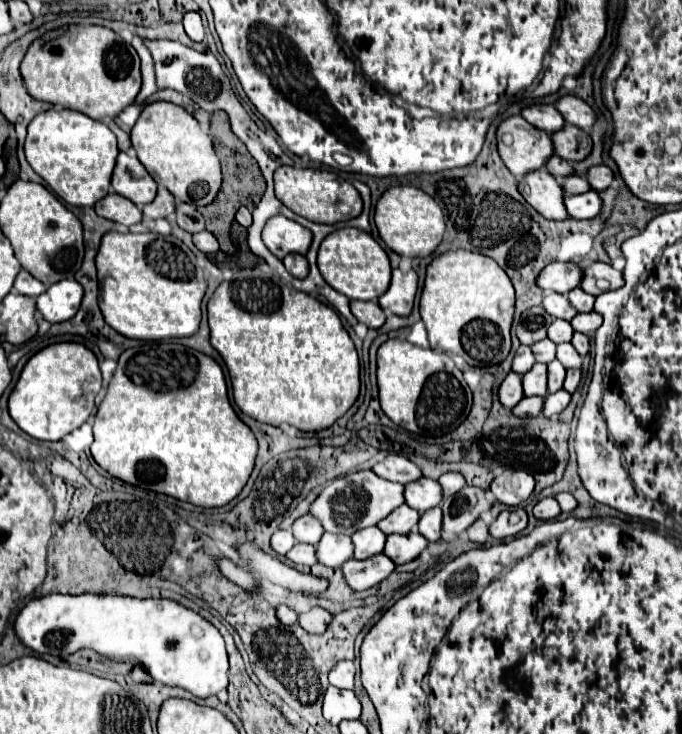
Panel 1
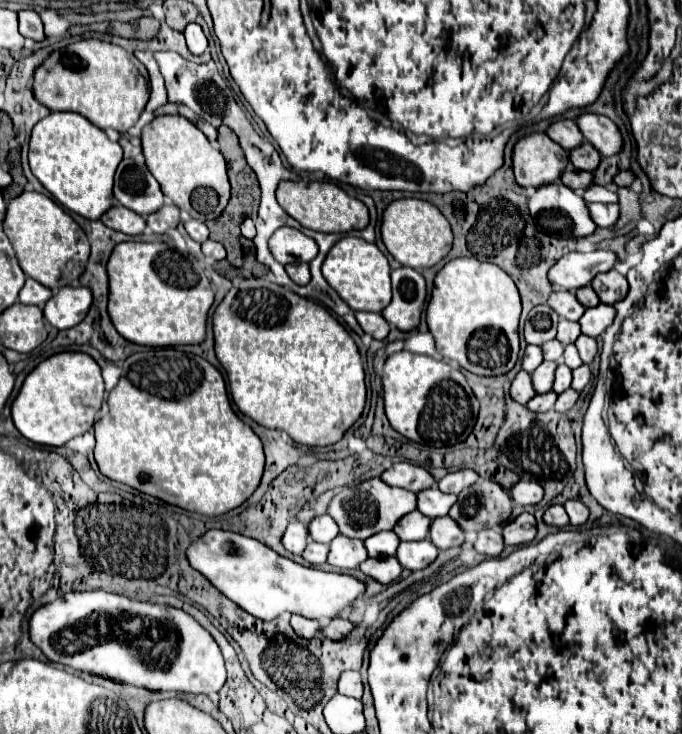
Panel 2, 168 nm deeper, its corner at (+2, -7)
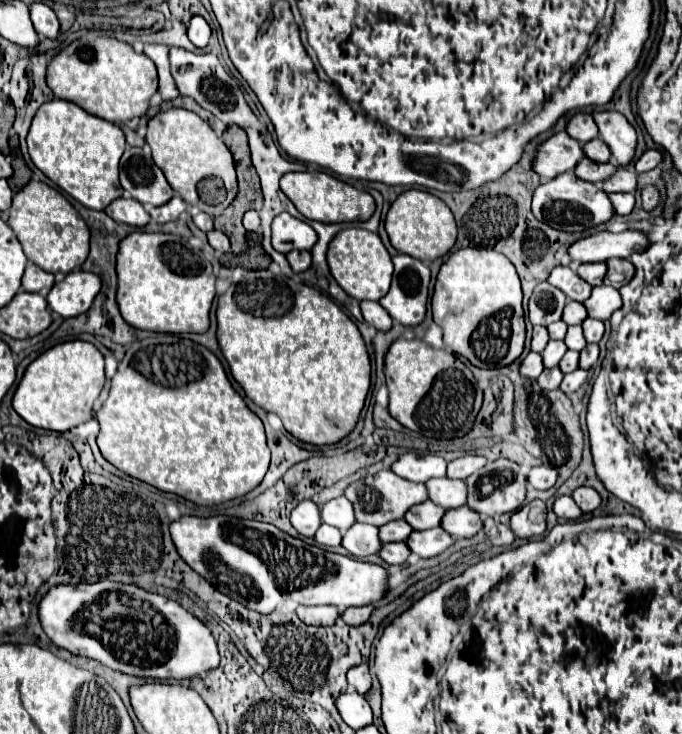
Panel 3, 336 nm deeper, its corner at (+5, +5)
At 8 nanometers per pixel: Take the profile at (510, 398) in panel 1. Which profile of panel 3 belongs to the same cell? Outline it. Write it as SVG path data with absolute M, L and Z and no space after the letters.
M530 352L520 364L520 376L524 376L526 380L536 380L542 374L542 370L542 356L536 352Z

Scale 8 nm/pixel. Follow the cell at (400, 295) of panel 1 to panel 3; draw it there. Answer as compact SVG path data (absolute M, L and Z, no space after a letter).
M396 254L392 262L392 286L380 304L386 308L392 320L404 326L416 326L426 316L430 268L408 254Z

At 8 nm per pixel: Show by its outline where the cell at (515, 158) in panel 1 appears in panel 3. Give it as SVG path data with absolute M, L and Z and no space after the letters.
M556 132L538 144L536 156L532 160L532 170L540 178L550 180L566 170L572 170L582 156L582 146L574 138L570 138L566 132Z

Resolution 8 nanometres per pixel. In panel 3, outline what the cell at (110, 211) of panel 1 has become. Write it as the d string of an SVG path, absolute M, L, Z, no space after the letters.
M116 198L104 212L108 212L108 216L112 216L112 220L116 222L124 222L130 226L146 226L150 220L150 214L144 210L144 206L140 202L136 202L134 198Z

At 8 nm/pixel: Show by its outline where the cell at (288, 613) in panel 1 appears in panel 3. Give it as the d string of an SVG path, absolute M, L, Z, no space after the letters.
M300 606L298 618L310 626L332 626L340 618L340 612L334 606Z

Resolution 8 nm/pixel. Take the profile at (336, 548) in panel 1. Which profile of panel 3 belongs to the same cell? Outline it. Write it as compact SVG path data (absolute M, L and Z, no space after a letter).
M360 522L352 524L352 528L348 528L348 532L342 534L342 548L354 558L376 554L380 550L378 528L370 524L360 524Z

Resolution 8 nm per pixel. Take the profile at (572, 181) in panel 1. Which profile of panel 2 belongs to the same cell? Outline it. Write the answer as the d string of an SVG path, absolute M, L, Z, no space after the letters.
M593 184L593 188L587 188L585 192L583 192L583 198L587 200L587 202L617 202L619 198L617 198L617 192L611 192L609 188L605 188L605 186L597 186L597 184Z

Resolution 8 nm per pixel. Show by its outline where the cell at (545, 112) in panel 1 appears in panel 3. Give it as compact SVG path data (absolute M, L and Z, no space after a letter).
M578 112L578 114L574 114L574 116L568 120L568 124L566 124L566 132L568 132L572 138L576 138L582 146L584 146L586 142L590 142L592 138L598 136L598 128L596 128L596 124L594 124L594 120L592 120L592 116L590 116L588 112Z

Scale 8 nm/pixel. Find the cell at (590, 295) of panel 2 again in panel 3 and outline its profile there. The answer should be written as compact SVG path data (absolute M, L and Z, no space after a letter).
M594 262L594 264L580 264L578 266L578 276L588 282L590 286L600 286L606 274L606 264L604 262Z

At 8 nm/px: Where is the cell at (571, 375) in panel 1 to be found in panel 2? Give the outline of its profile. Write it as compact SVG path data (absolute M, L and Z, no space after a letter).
M581 364L579 368L573 370L573 384L571 386L575 390L583 390L585 384L589 382L589 378L591 378L591 366L589 364Z

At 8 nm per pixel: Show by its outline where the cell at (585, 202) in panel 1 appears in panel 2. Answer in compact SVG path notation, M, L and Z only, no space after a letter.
M589 204L591 216L601 228L609 228L619 220L619 204Z

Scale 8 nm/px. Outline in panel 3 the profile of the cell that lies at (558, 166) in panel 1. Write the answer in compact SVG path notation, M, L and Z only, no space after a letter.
M582 158L580 164L576 164L574 168L574 174L582 180L588 180L588 182L600 182L600 180L606 180L608 176L612 176L616 172L616 168L610 164L610 162L604 162L604 164L596 164L588 158Z

